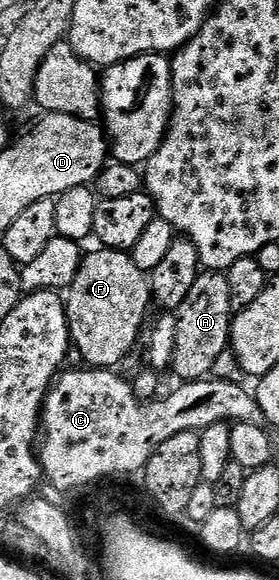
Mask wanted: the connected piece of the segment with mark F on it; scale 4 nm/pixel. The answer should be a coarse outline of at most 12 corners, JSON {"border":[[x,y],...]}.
{"border":[[84,253],[65,294],[72,345],[114,369],[152,305],[130,253]]}

